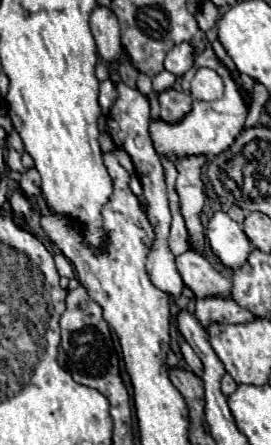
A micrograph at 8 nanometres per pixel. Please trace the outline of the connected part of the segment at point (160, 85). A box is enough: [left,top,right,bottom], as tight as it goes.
[152,71,176,93]

